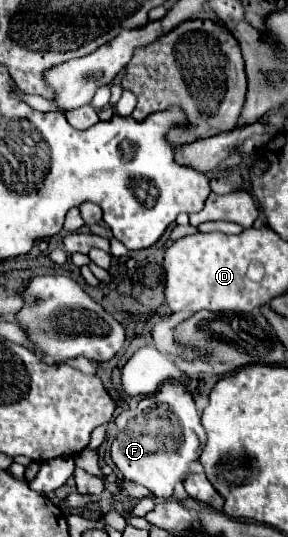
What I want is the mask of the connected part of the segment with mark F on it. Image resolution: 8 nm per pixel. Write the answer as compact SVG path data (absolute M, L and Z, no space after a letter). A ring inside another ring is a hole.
M162 385L162 389L150 397L144 397L136 409L126 409L114 419L118 435L112 441L112 461L122 473L124 481L146 487L154 499L168 499L174 487L190 475L190 463L198 461L206 433L200 425L200 417L192 395L184 385Z

